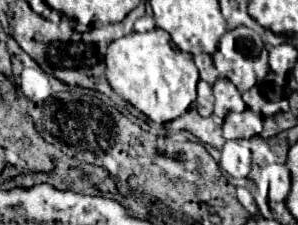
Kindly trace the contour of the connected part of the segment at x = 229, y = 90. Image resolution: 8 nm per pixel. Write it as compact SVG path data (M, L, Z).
M220 78L214 84L214 98L216 98L216 104L214 104L214 114L216 116L224 118L228 112L244 112L246 110L246 104L244 104L240 92L226 78Z

